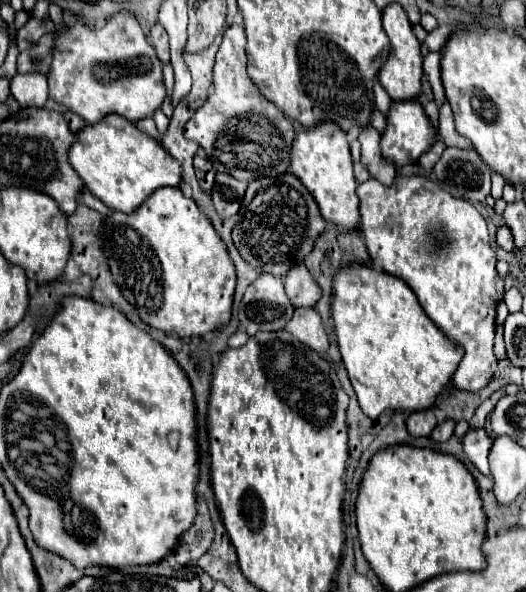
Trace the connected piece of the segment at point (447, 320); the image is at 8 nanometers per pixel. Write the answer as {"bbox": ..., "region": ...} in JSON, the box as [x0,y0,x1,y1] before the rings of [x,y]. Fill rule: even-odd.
{"bbox":[358,176,504,392],"region":[[[396,176],[390,186],[368,178],[358,186],[358,196],[362,202],[360,230],[372,262],[404,280],[432,322],[450,340],[462,344],[464,358],[452,384],[460,390],[478,392],[496,370],[492,352],[496,308],[504,298],[486,220],[470,202],[454,198],[426,176]]]}

